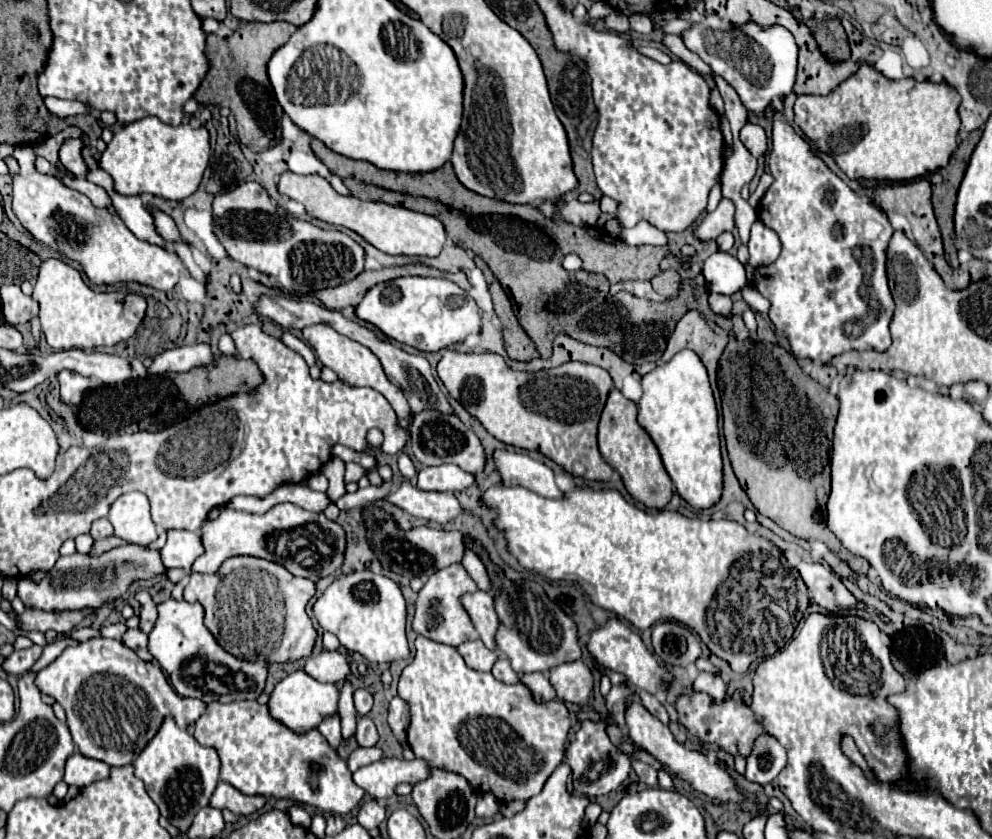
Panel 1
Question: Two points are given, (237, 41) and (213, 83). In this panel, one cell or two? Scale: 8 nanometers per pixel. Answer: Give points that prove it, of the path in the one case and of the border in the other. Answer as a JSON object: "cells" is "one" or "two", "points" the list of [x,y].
{"cells":"one","points":[[237,70]]}

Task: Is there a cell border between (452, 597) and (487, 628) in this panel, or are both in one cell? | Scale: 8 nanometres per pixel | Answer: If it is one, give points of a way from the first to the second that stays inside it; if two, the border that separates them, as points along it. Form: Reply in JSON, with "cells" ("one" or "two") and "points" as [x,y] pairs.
{"cells":"two","points":[[478,589],[474,593],[466,594],[462,598],[462,604],[468,611],[474,623],[474,628],[476,628],[477,633],[480,635],[480,639]]}

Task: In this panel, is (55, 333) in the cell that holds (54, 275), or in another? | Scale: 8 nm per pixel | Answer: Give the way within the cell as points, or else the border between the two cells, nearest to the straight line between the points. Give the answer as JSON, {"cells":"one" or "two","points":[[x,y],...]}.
{"cells":"one","points":[[64,306]]}

